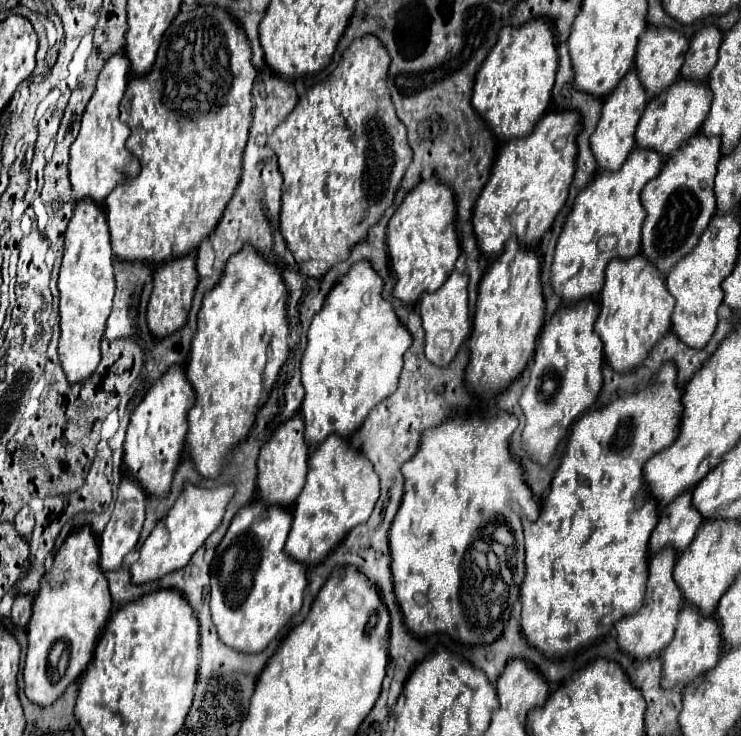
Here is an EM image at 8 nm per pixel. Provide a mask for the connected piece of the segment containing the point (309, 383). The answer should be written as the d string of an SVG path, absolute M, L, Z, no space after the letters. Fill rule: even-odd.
M361 260L333 286L309 326L307 348L301 358L305 388L301 416L309 444L319 444L329 434L349 438L359 430L369 412L397 390L403 354L409 350L413 336L399 322L393 306L383 300L381 292L381 276L369 260ZM367 292L369 300L365 302Z

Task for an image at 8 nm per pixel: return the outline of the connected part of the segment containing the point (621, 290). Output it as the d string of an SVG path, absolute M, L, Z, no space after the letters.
M641 254L629 260L615 258L607 264L605 286L601 292L601 314L595 322L595 330L603 340L605 358L613 370L633 370L641 364L657 340L671 330L673 306L675 300L665 288L665 276Z

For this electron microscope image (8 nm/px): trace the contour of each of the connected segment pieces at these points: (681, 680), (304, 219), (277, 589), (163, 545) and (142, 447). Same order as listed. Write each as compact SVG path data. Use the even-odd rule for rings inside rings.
M685 604L679 612L679 622L675 630L675 638L663 650L663 688L671 688L675 684L689 684L697 676L709 672L721 656L721 634L719 622L713 616L701 616L693 604Z
M367 34L367 36L361 36L357 40L353 40L353 44L345 50L339 66L333 70L331 76L327 76L323 82L311 86L305 96L299 100L299 104L295 106L295 110L275 128L275 132L269 136L269 148L275 152L277 156L277 162L279 162L279 172L283 174L283 206L281 206L281 234L289 246L289 250L293 252L295 260L299 262L301 270L307 274L307 276L313 276L313 278L321 278L331 266L343 262L349 258L349 250L361 242L365 236L367 236L367 230L385 214L385 210L393 204L393 198L395 198L395 192L401 184L401 178L407 170L407 166L411 164L411 158L413 158L413 152L407 144L407 134L405 134L405 126L399 122L397 114L395 114L395 106L391 102L391 96L389 96L389 90L387 90L387 70L389 70L389 64L391 64L391 58L385 50L385 46L373 36L373 34Z
M257 500L235 514L227 534L215 550L215 558L211 562L211 620L215 622L219 640L237 652L263 652L289 618L301 610L303 592L307 588L307 570L285 552L289 528L291 512L287 508L269 506Z
M227 482L225 486L207 490L207 488L197 488L193 484L185 484L179 498L167 512L167 516L161 520L159 526L153 528L149 538L139 550L139 560L131 566L131 580L137 584L159 580L165 574L171 574L175 570L181 570L187 566L191 556L205 544L205 540L211 536L213 530L221 524L221 518L225 514L227 504L231 502L235 494L235 484Z
M171 366L151 390L147 390L141 404L133 410L127 438L125 438L125 464L139 480L139 484L151 496L167 496L173 480L173 472L179 464L185 436L187 436L187 416L195 402L195 392L185 378L183 366Z

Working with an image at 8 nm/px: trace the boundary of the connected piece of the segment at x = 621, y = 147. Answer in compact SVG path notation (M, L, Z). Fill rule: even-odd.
M629 70L623 80L617 84L617 88L605 98L601 120L597 124L595 134L591 136L591 150L595 154L595 160L601 170L615 172L623 166L627 160L627 154L635 146L635 128L641 120L641 114L647 106L647 92L643 90L643 84L639 82L639 76L635 70Z

